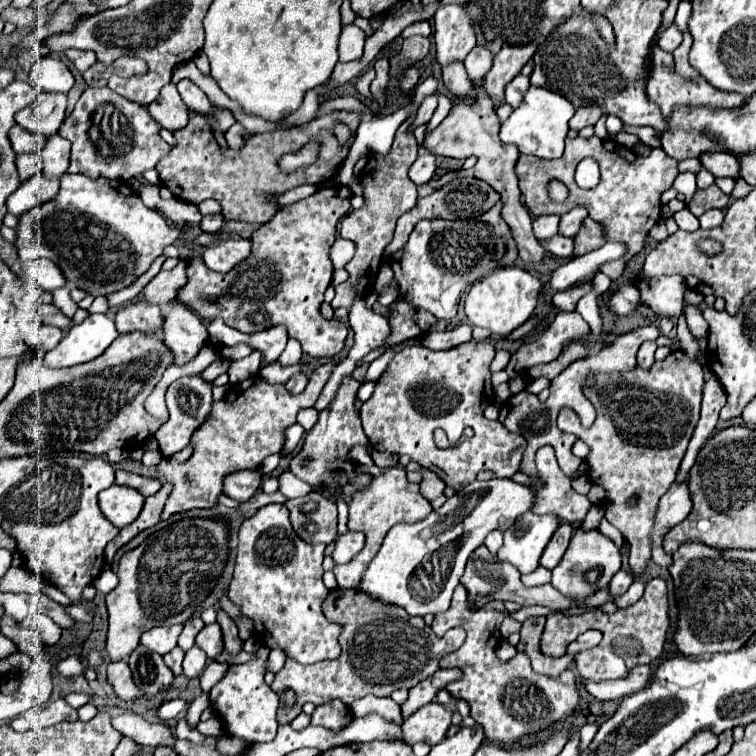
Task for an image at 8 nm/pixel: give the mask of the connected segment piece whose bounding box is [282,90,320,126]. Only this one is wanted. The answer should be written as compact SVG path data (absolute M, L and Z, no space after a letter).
M310 90L310 92L304 96L302 106L300 106L296 112L292 112L288 118L284 118L282 122L284 122L284 124L292 124L292 126L294 126L294 124L304 124L304 122L308 122L308 120L312 120L312 118L316 116L318 108L320 108L318 98L314 96L314 90Z

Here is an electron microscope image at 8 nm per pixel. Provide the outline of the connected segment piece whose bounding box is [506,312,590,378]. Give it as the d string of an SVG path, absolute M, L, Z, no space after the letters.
M560 312L542 336L538 336L530 344L520 346L520 350L512 354L506 372L510 378L518 378L524 368L556 360L564 344L570 344L572 340L586 340L588 334L590 326L582 320L578 312Z

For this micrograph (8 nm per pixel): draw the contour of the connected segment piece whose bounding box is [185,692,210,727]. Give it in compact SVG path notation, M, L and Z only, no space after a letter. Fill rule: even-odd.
M202 693L200 696L196 697L190 704L187 714L186 720L187 722L196 727L200 722L201 713L210 706L209 694Z

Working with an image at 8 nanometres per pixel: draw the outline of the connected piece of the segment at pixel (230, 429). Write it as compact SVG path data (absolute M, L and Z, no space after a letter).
M332 362L316 368L302 394L290 394L284 384L270 384L260 376L230 386L228 396L214 402L210 418L198 428L196 436L192 436L192 458L184 464L168 460L160 462L158 474L166 482L174 484L160 520L194 508L214 508L222 494L222 482L228 474L238 470L256 470L266 456L280 454L284 446L284 430L296 422L296 414L300 410L314 406L332 370Z

